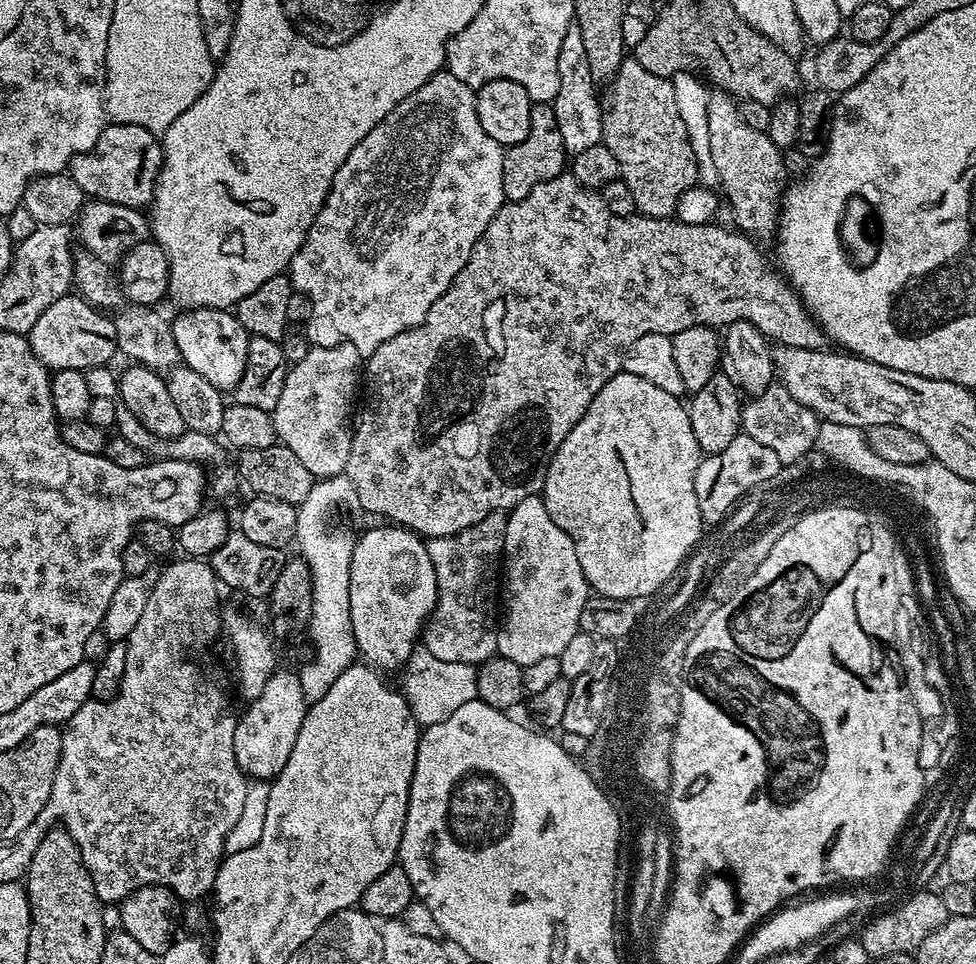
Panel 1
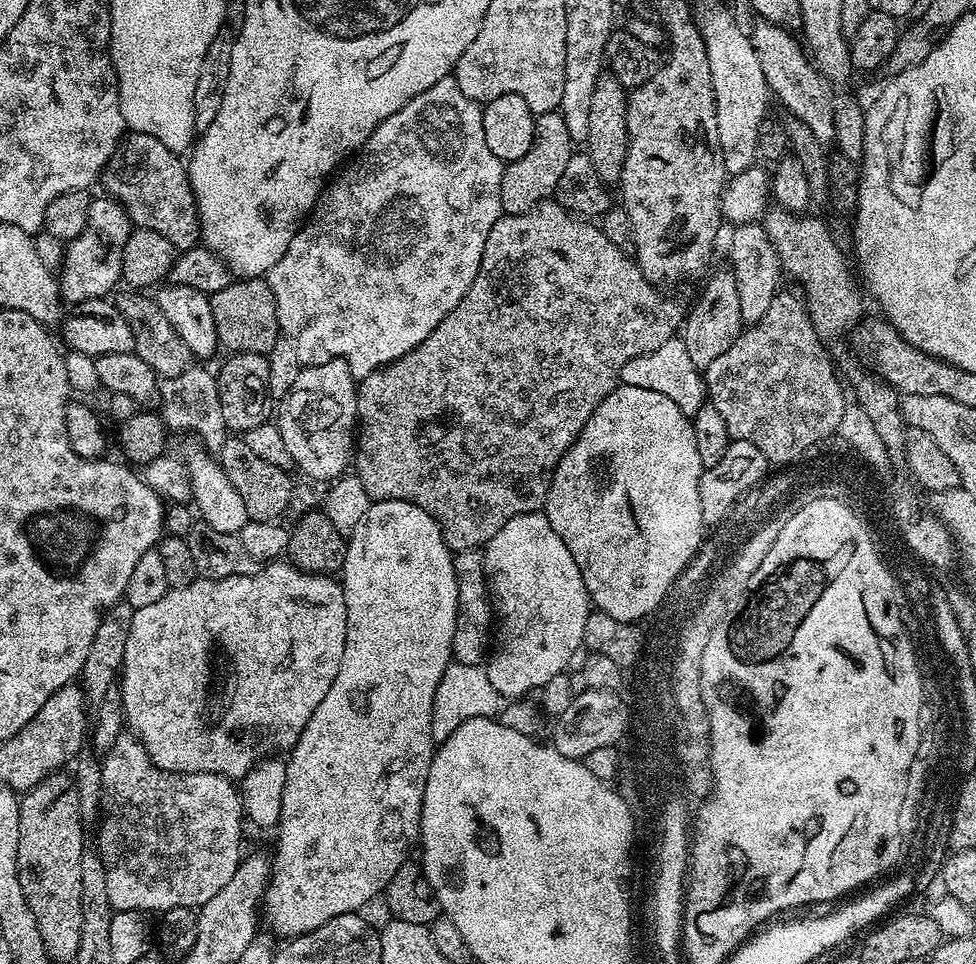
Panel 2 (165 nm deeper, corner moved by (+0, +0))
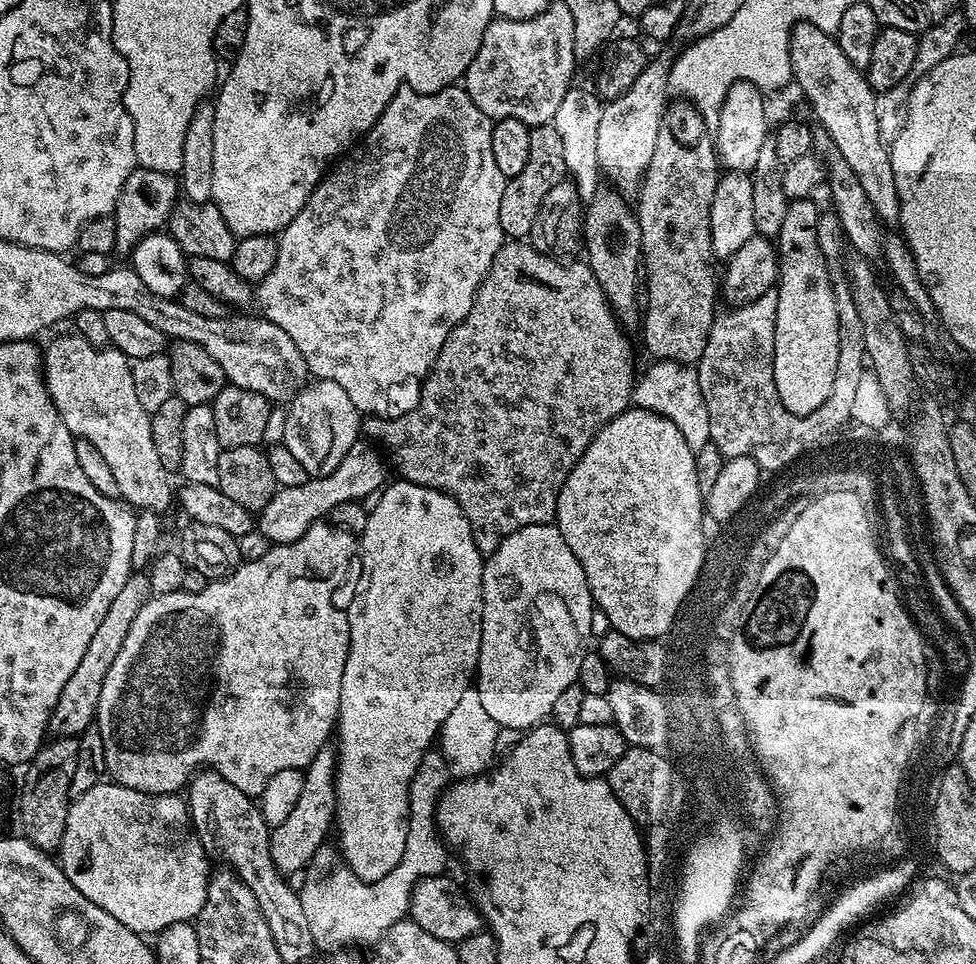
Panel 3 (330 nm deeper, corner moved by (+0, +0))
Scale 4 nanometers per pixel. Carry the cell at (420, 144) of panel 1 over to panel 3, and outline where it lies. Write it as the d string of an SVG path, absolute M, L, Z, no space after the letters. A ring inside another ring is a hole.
M453 86L437 92L401 88L376 125L325 175L310 194L306 206L302 206L302 210L298 210L296 217L279 233L278 259L274 262L274 270L270 270L270 274L255 285L254 300L258 308L260 304L263 319L274 322L274 326L282 326L282 330L290 334L294 346L302 350L309 373L318 380L338 382L361 414L393 420L420 405L420 385L424 383L424 377L431 372L432 363L438 358L454 325L470 314L470 306L480 283L488 276L498 250L506 243L502 222L498 222L506 177L494 163L494 150L490 150L492 126L493 121L482 114L478 106L474 106L463 87Z

